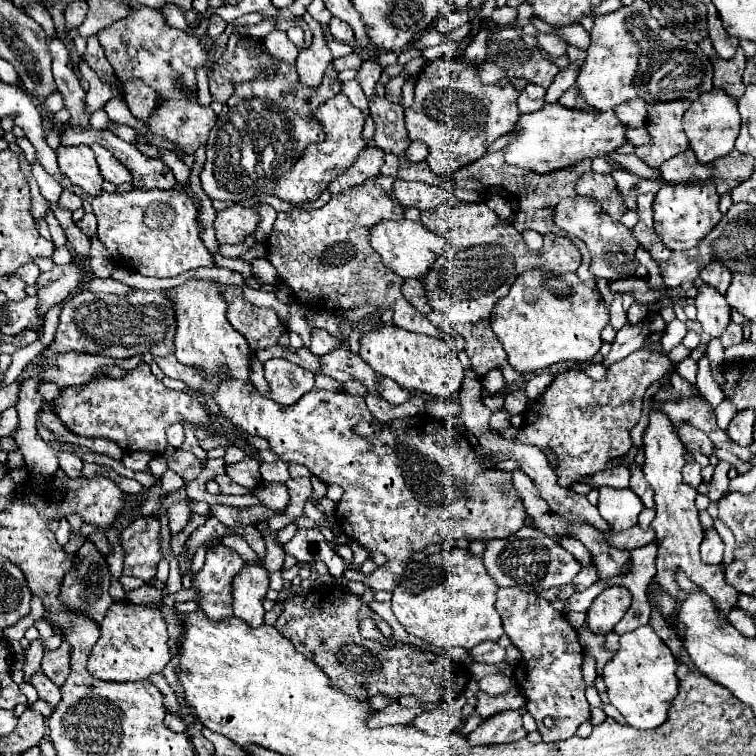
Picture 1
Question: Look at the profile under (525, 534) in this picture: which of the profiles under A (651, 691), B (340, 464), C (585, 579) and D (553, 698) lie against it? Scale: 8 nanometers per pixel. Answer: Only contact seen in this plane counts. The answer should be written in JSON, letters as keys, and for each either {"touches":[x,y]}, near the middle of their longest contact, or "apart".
{"A":"apart","B":{"touches":[504,536]},"C":{"touches":[576,573]},"D":{"touches":[519,589]}}

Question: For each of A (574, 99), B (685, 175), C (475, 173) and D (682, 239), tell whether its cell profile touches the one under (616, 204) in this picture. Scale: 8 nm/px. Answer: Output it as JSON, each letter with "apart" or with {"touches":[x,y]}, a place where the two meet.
{"A":"apart","B":"apart","C":{"touches":[575,186]},"D":"apart"}

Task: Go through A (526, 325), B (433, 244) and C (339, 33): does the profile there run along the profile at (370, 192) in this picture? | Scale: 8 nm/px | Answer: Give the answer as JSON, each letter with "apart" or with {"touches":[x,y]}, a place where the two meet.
{"A":"apart","B":{"touches":[377,251]},"C":"apart"}

